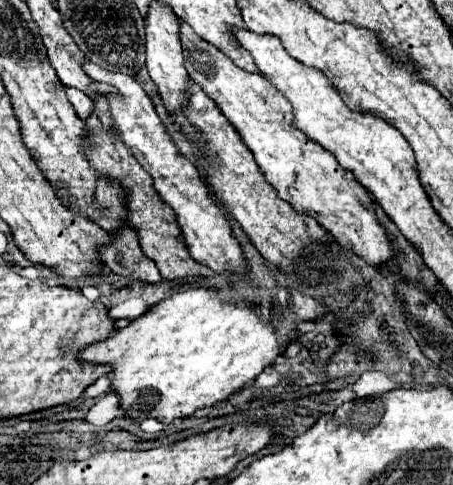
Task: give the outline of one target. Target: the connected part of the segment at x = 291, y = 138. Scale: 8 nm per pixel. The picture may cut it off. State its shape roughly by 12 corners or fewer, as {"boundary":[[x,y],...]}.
{"boundary":[[179,20],[185,68],[299,214],[373,266],[369,192],[289,102]]}

